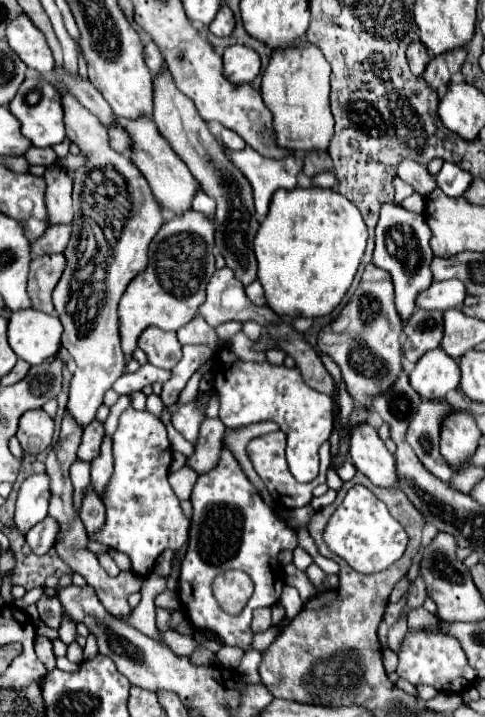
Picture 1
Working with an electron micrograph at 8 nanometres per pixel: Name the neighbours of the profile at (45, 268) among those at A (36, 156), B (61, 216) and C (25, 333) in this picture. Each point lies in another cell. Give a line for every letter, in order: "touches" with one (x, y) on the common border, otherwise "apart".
A: apart
B: apart
C: touches (41, 311)

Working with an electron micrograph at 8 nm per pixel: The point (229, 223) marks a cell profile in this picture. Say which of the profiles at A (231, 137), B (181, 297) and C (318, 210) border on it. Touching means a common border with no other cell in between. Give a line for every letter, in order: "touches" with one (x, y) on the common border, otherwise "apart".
A: touches (222, 142)
B: touches (213, 234)
C: touches (253, 251)

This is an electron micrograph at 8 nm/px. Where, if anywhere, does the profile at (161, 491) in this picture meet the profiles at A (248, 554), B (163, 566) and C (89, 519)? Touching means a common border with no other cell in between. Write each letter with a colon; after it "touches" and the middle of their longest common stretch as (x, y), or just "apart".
A: touches (188, 531)
B: touches (159, 556)
C: touches (105, 519)

